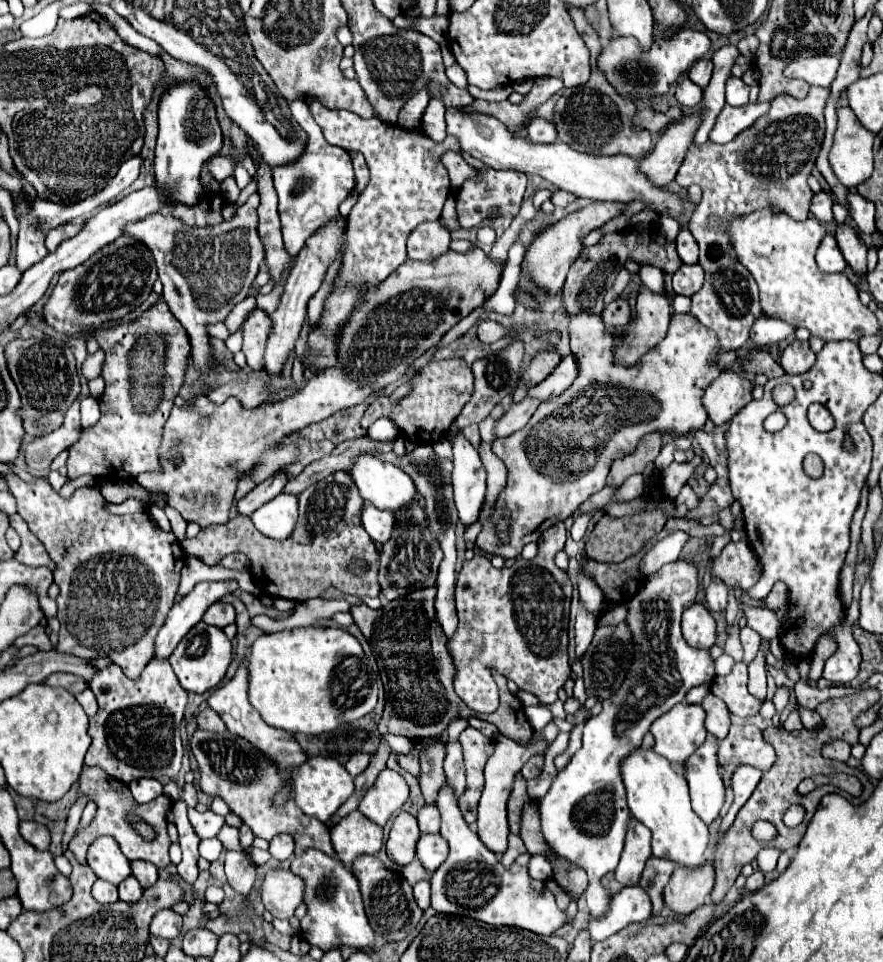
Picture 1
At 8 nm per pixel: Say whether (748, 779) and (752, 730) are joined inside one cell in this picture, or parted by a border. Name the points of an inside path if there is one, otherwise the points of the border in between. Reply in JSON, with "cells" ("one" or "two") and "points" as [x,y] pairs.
{"cells":"two","points":[[731,786],[731,778],[734,771],[743,764],[756,767],[757,770],[763,772]]}

